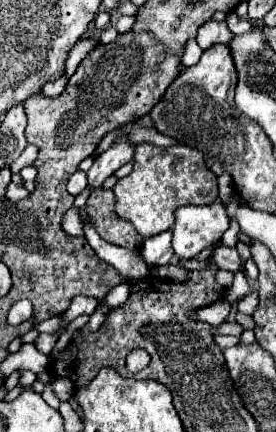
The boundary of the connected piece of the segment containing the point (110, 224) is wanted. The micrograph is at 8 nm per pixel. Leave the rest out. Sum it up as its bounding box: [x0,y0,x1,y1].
[85,189,143,247]

